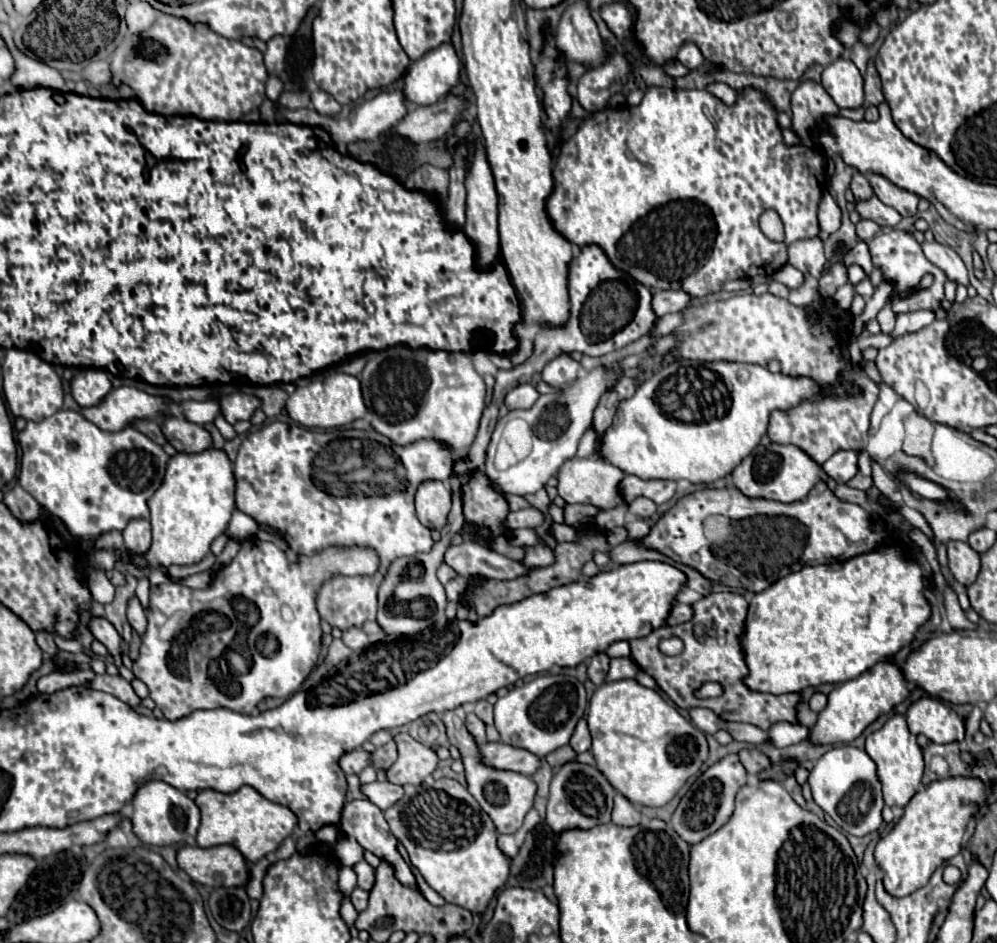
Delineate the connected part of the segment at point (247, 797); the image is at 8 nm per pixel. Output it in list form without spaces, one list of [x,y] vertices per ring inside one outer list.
[[[243,785],[233,793],[219,793],[213,789],[203,789],[195,797],[197,807],[201,809],[201,825],[197,831],[199,847],[215,847],[215,845],[233,845],[241,851],[241,855],[249,861],[259,861],[267,853],[275,851],[277,845],[289,837],[297,825],[297,817],[285,805],[273,803],[265,799],[251,785]]]

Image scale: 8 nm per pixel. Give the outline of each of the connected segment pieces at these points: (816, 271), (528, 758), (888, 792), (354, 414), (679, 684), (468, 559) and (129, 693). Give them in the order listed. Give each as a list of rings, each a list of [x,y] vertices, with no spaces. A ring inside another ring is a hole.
[[[805,239],[805,241],[795,241],[789,245],[789,261],[793,267],[797,267],[803,273],[813,275],[815,279],[821,277],[825,255],[823,255],[823,243],[821,239]]]
[[[483,743],[479,747],[483,763],[497,767],[497,769],[509,769],[525,775],[537,773],[541,767],[541,757],[533,755],[531,751],[521,751],[521,747],[509,747],[507,743]]]
[[[893,715],[879,731],[871,733],[865,741],[865,751],[877,763],[877,773],[883,783],[883,799],[889,807],[905,807],[909,799],[921,787],[923,777],[923,753],[917,743],[917,737],[909,731],[903,715]]]
[[[337,371],[337,373],[329,373],[327,377],[323,377],[319,381],[303,383],[289,395],[287,413],[295,423],[301,423],[305,427],[331,429],[331,427],[341,427],[341,425],[353,423],[355,419],[361,419],[365,415],[365,403],[361,397],[359,379]]]
[[[711,593],[701,601],[693,603],[691,621],[681,623],[677,627],[659,627],[657,631],[649,633],[643,639],[629,641],[631,657],[641,669],[645,669],[645,673],[655,677],[657,685],[681,709],[705,707],[711,709],[719,719],[751,723],[761,729],[769,729],[771,725],[781,721],[797,723],[797,705],[801,703],[801,693],[785,693],[785,695],[759,693],[759,691],[751,691],[743,683],[745,675],[749,675],[741,645],[741,637],[745,633],[747,609],[749,603],[739,593]],[[669,637],[679,637],[683,641],[685,645],[683,653],[669,657],[659,651],[659,643]],[[705,681],[717,681],[723,687],[723,695],[717,699],[697,699],[693,691]]]
[[[463,541],[461,545],[451,545],[445,553],[445,563],[453,567],[467,581],[477,579],[517,579],[533,571],[533,567],[499,555],[475,541]]]
[[[97,675],[91,681],[91,687],[97,691],[105,691],[111,693],[115,697],[119,697],[123,703],[127,703],[129,707],[137,707],[141,703],[141,699],[137,697],[137,693],[133,691],[131,683],[125,681],[123,677],[111,677],[111,675]]]

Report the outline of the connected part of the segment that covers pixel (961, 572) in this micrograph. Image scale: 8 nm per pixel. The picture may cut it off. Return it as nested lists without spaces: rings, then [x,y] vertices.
[[[949,541],[947,543],[947,555],[949,555],[949,569],[953,577],[961,585],[975,583],[979,571],[981,571],[981,557],[977,551],[969,547],[969,543],[961,541]]]

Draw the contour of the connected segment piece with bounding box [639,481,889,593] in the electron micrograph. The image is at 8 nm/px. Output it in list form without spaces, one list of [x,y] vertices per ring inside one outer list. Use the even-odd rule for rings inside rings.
[[[819,481],[803,501],[787,505],[767,499],[749,499],[735,487],[695,491],[679,499],[673,509],[665,511],[639,543],[645,549],[655,549],[677,563],[693,567],[709,581],[759,593],[805,565],[843,561],[857,553],[871,551],[887,535],[883,521],[873,523],[867,511],[859,505],[839,501],[827,485]],[[713,515],[727,519],[729,531],[709,531],[705,519]]]

